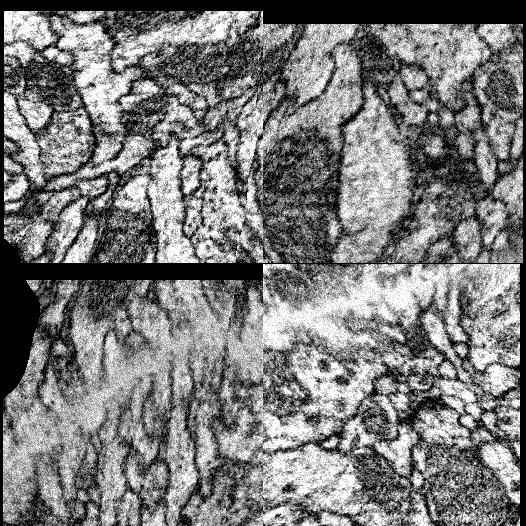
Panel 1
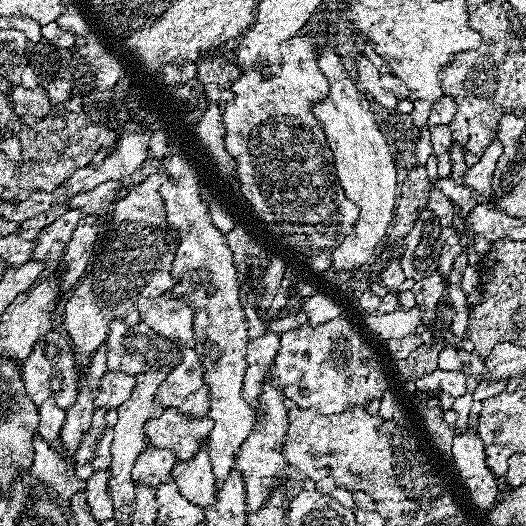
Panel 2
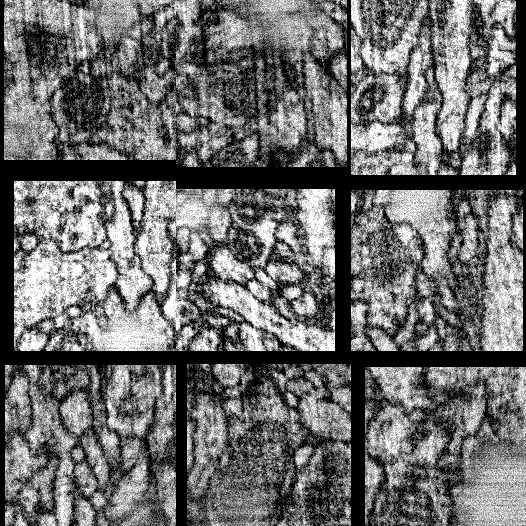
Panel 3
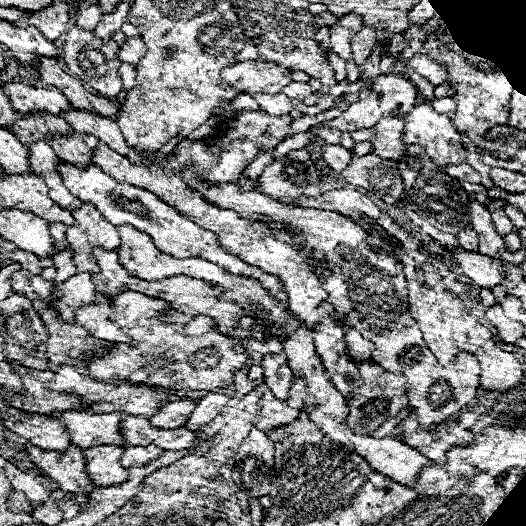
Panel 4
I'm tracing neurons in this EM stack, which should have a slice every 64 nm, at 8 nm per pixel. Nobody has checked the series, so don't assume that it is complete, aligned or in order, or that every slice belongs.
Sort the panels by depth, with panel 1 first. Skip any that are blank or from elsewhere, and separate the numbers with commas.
1, 2, 3, 4

